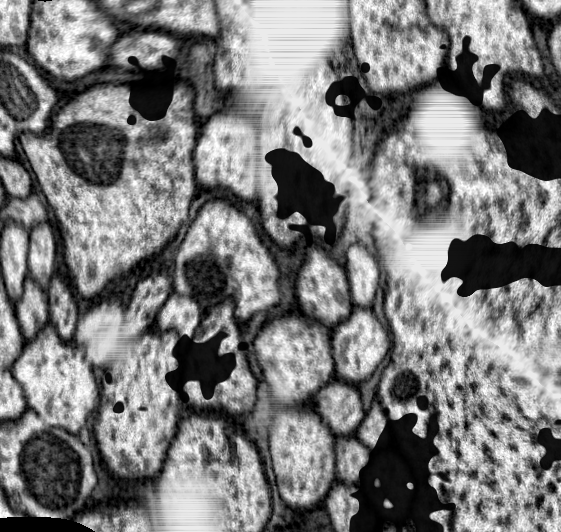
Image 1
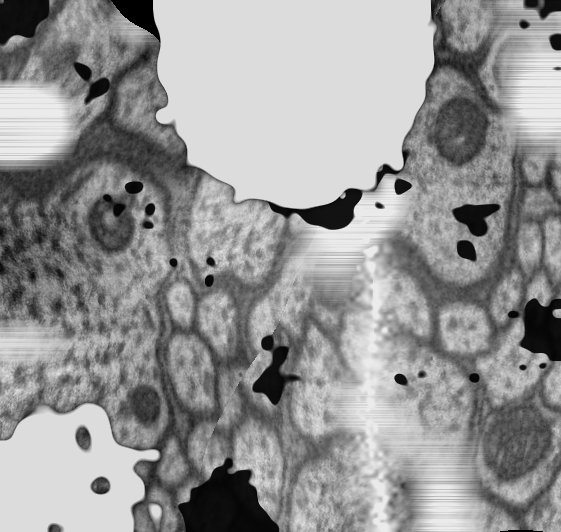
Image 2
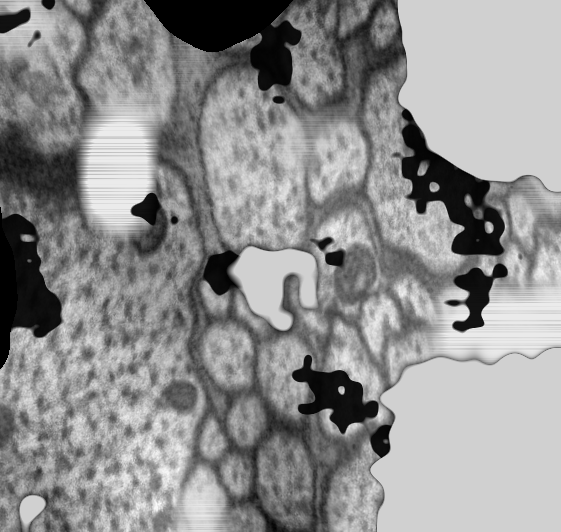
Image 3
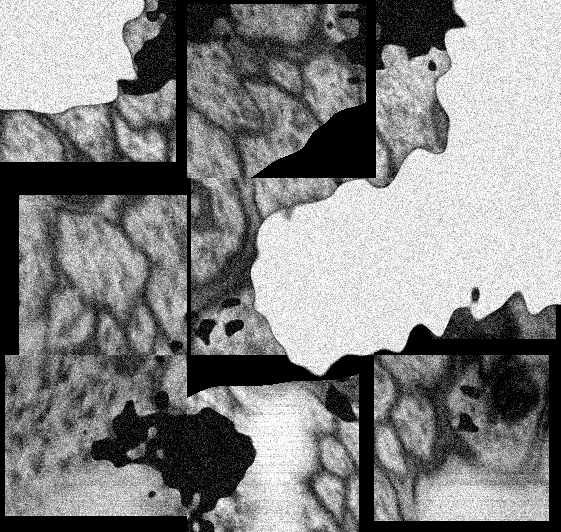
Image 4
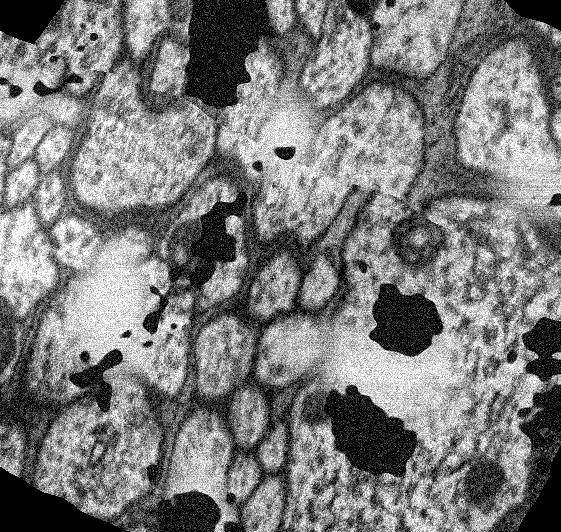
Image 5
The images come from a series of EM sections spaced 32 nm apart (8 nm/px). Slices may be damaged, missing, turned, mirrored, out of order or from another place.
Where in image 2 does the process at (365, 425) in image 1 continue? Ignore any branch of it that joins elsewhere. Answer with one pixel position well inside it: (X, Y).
(173, 469)

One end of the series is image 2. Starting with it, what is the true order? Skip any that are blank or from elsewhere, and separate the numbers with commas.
2, 3, 5, 4, 1

